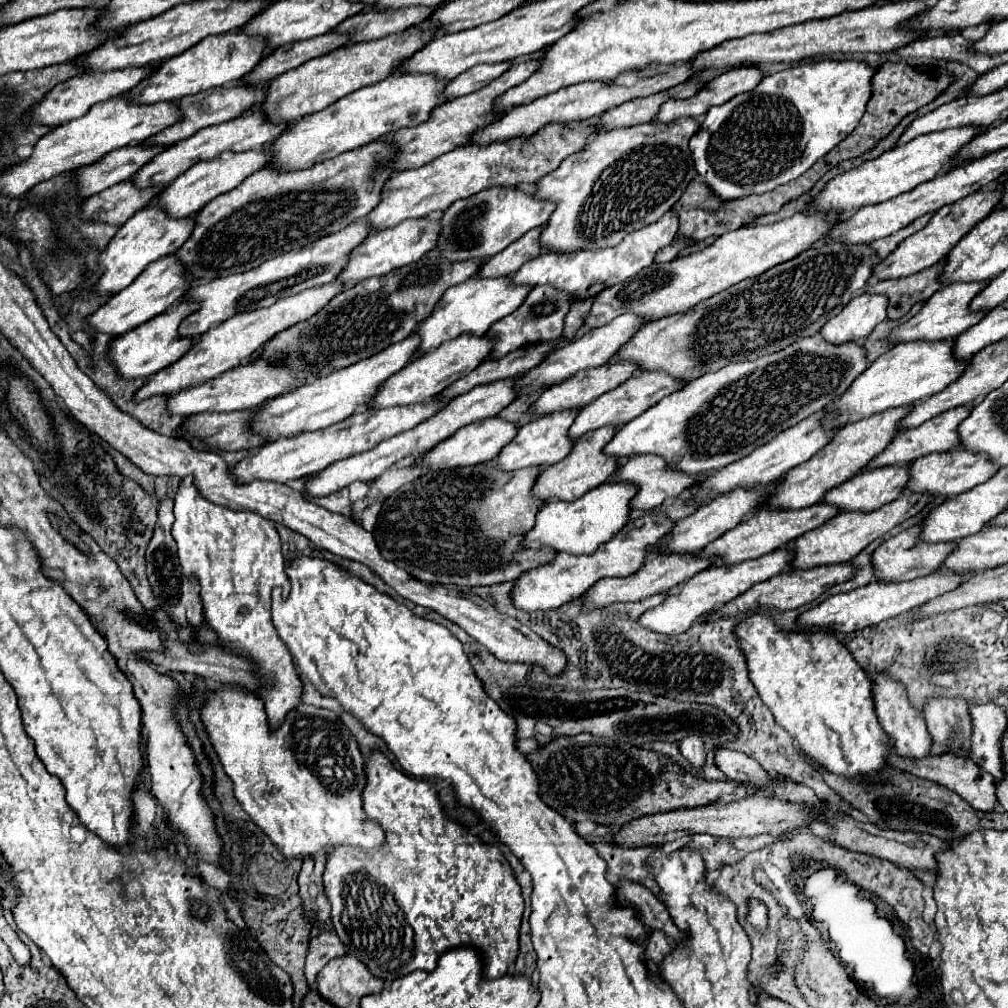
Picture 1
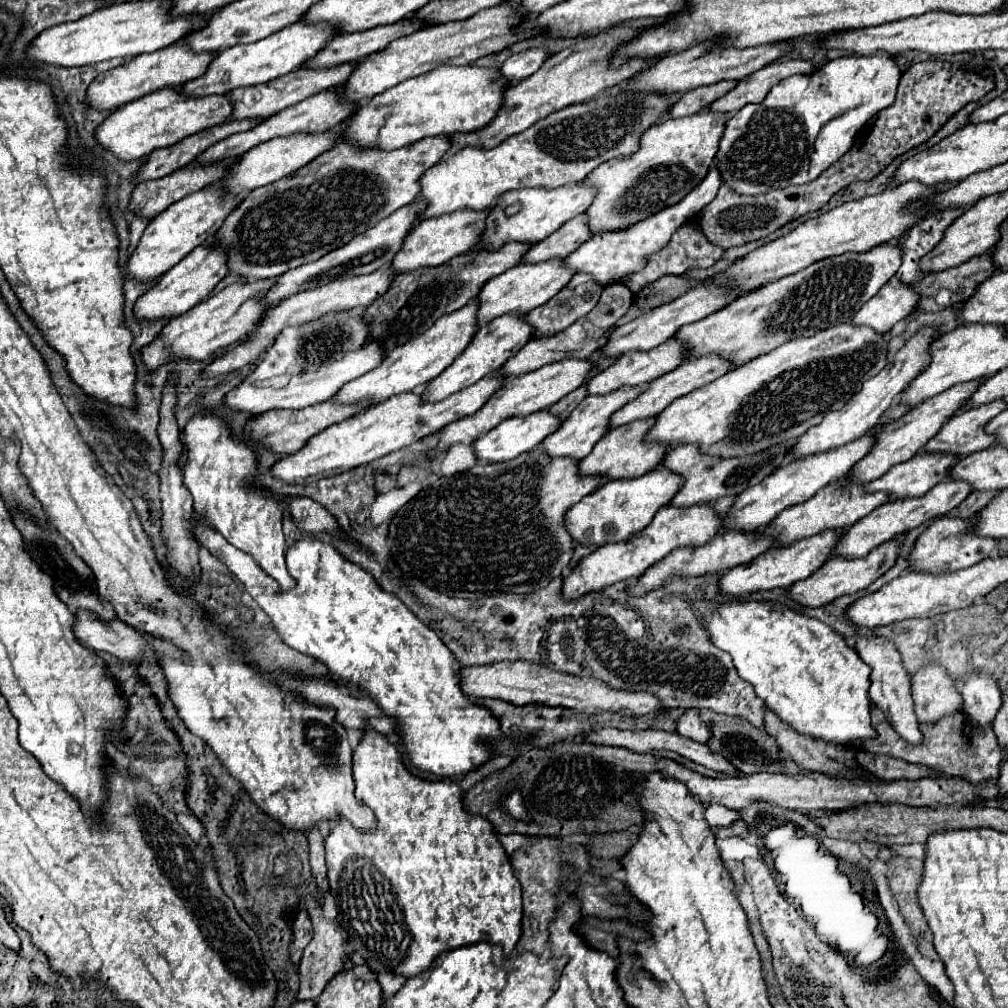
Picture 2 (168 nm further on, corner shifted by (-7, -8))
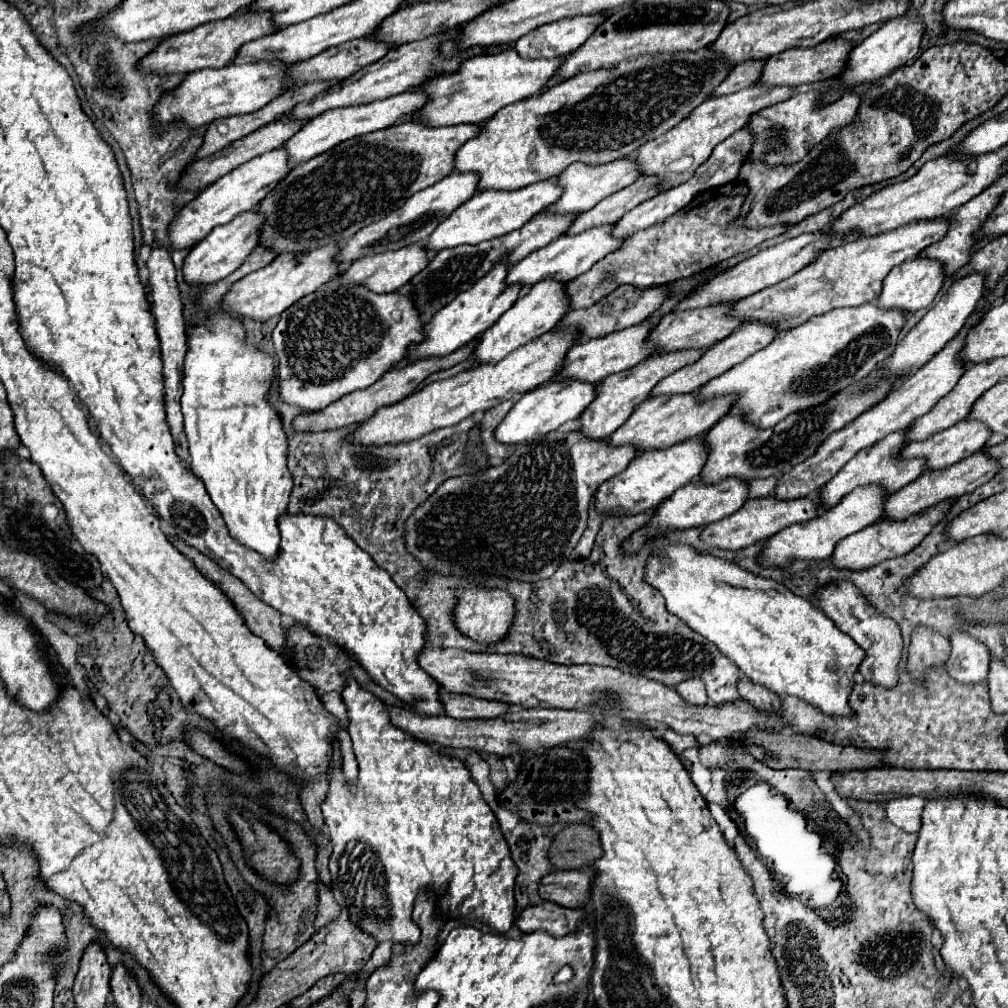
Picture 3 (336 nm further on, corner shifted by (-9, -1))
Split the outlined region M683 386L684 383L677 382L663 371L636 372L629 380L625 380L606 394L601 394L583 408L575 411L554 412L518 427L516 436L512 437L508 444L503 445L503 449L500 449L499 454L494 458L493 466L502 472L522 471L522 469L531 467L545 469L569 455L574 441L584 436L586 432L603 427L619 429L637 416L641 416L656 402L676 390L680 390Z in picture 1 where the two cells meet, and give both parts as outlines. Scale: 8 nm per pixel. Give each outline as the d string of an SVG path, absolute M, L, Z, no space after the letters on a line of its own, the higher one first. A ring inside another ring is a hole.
M655 371L649 373L634 373L629 380L625 380L613 390L609 390L606 394L601 394L593 402L578 409L578 416L575 417L573 425L569 428L568 439L576 441L586 432L598 430L603 427L614 427L619 429L621 426L631 422L637 416L641 416L643 412L649 410L651 406L672 394L676 390L683 388L684 383L677 382L663 371Z
M578 410L554 412L548 416L541 416L528 424L518 427L515 437L508 444L503 445L499 454L494 458L493 466L498 471L522 471L531 467L545 469L563 460L571 452L574 441L568 439L569 428L573 425Z

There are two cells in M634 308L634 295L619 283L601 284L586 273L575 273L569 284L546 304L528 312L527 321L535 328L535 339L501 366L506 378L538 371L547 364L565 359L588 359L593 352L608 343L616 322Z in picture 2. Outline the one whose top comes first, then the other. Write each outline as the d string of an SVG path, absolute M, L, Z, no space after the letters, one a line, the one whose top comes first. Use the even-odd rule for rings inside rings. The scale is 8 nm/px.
M575 273L569 284L564 286L556 296L553 296L546 304L541 304L531 312L528 312L527 321L535 328L535 337L551 336L584 318L591 310L594 310L607 285L607 283L598 283L586 273Z
M619 283L608 284L603 290L598 304L588 315L574 322L565 330L561 330L561 332L551 336L535 337L535 339L530 340L515 356L510 357L501 366L501 372L506 378L512 378L526 375L527 372L538 371L538 368L543 368L553 362L560 362L560 360L588 359L593 352L603 349L605 344L608 343L614 327L616 327L616 322L632 308L634 308L634 295L631 290Z

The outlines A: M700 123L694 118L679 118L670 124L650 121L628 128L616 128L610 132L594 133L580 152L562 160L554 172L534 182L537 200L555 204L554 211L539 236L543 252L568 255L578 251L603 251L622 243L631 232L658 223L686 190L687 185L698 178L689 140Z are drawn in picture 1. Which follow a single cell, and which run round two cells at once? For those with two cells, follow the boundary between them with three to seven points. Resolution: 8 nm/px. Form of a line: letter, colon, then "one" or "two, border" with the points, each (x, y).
A: one

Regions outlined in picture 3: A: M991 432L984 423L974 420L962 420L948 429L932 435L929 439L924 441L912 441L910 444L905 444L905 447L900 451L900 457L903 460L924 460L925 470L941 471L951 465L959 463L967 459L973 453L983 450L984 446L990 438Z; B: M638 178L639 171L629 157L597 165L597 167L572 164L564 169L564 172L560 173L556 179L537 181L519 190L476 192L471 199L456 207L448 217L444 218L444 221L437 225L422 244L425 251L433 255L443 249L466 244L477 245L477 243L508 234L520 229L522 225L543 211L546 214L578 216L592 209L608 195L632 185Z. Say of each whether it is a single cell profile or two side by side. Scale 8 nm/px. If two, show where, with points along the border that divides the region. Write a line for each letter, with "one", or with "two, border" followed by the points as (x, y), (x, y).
A: one
B: two, border (556, 179), (557, 186), (561, 192), (543, 210)

